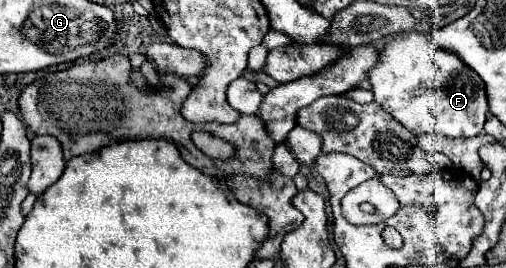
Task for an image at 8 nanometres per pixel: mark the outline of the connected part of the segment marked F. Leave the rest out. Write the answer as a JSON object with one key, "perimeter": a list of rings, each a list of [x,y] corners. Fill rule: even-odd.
{"perimeter":[[[402,33],[380,49],[376,65],[368,69],[374,101],[414,135],[440,131],[448,137],[474,137],[482,133],[488,113],[484,81],[460,57],[436,47],[432,35]]]}

